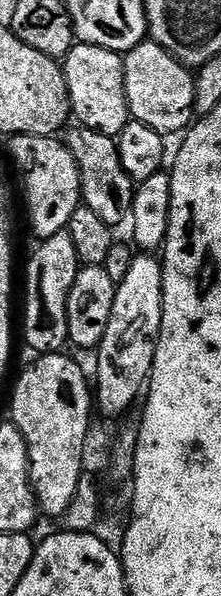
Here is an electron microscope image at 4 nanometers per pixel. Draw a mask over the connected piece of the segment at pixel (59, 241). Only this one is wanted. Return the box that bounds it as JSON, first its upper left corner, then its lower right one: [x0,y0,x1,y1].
[23,230,81,355]

